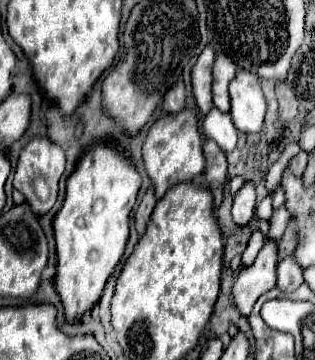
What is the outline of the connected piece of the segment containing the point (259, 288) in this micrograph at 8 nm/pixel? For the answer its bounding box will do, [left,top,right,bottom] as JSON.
[231,237,279,317]

